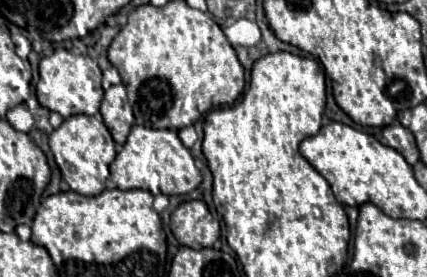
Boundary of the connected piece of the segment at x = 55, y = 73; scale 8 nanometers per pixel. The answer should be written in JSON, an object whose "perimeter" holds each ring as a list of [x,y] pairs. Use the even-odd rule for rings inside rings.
{"perimeter":[[[66,48],[54,50],[54,54],[40,60],[40,82],[36,86],[38,102],[50,112],[58,112],[64,118],[74,114],[96,114],[102,102],[102,72],[90,56],[72,54]]]}

